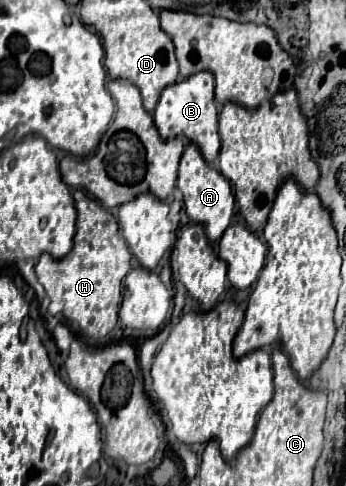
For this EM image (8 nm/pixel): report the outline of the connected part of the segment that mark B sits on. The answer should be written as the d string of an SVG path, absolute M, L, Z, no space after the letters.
M199 72L183 82L177 82L173 86L167 86L167 90L163 90L159 104L155 108L155 126L159 130L159 136L163 140L171 140L171 138L179 138L185 136L189 138L189 142L197 144L205 162L213 162L219 154L221 148L221 140L219 140L219 112L215 106L215 78L211 72Z

